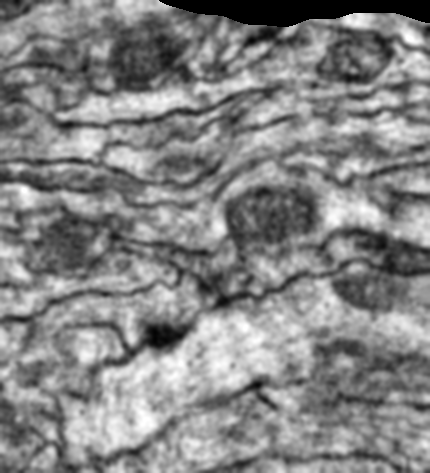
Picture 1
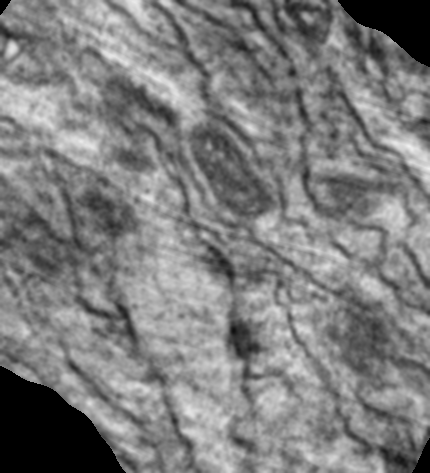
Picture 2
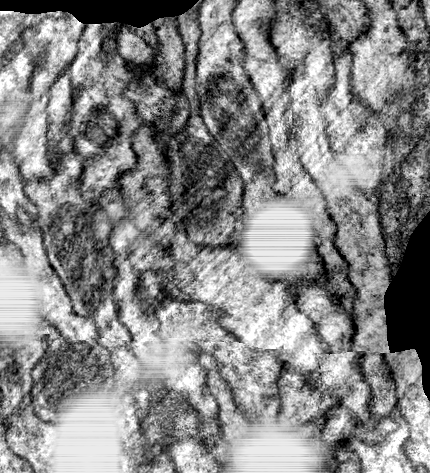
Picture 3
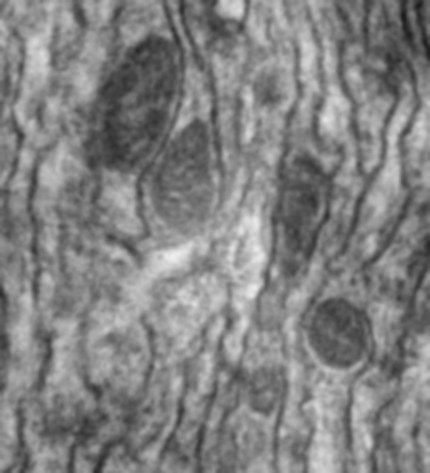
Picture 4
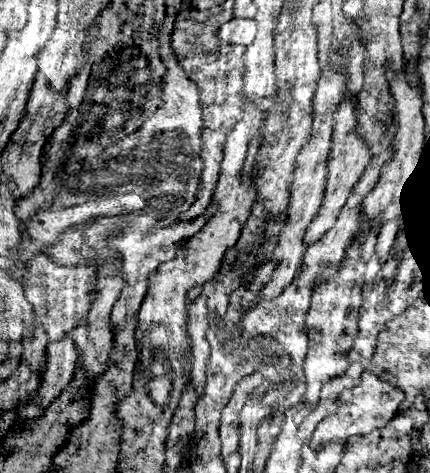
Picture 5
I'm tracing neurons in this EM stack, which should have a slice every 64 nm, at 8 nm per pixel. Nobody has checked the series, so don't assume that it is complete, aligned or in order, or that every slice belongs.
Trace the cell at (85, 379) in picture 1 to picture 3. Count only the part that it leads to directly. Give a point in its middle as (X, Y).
(301, 403)

